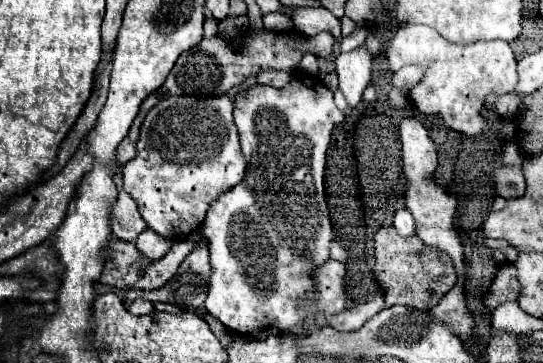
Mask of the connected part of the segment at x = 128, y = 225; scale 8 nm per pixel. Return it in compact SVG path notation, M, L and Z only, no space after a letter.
M120 172L116 174L116 186L118 186L118 200L112 206L112 232L118 240L124 242L134 242L138 238L138 234L142 234L146 230L146 222L138 216L138 208L134 204L134 200L130 198L130 194L126 194L122 190L122 176Z

